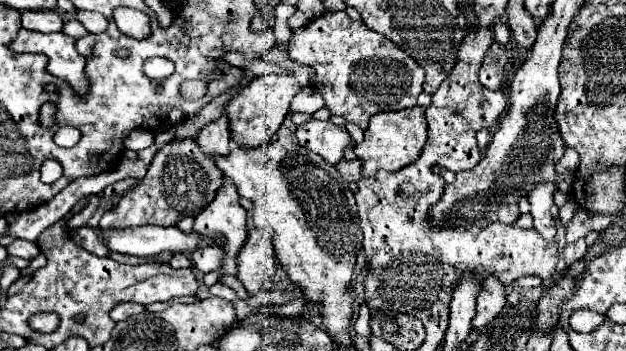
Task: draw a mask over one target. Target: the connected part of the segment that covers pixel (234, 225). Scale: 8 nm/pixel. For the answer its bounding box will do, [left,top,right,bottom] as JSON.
[193,181,247,287]

